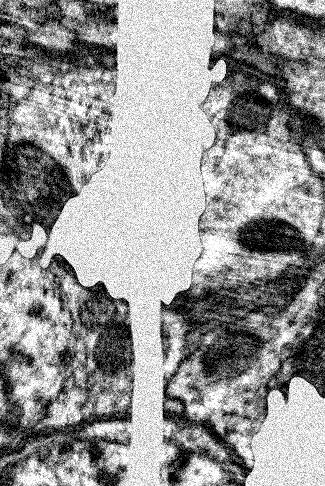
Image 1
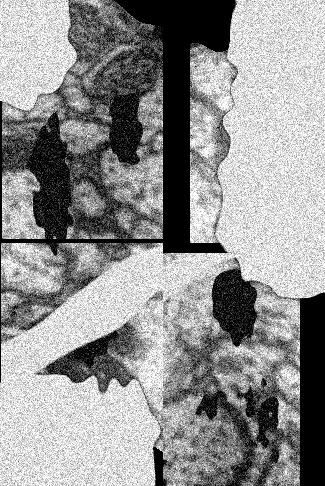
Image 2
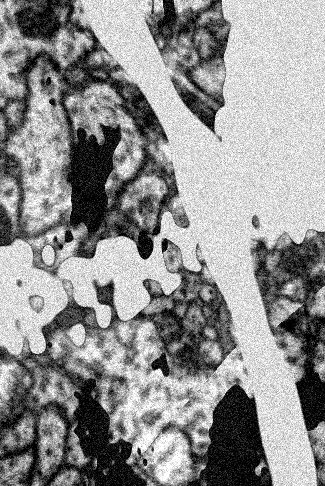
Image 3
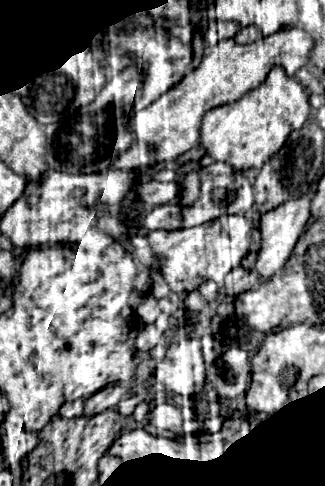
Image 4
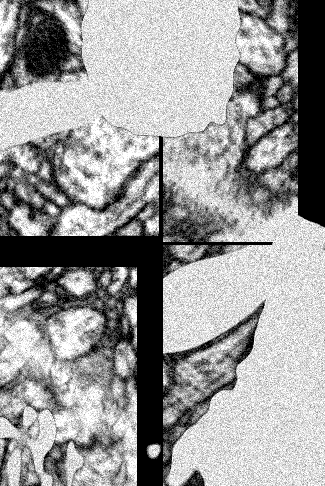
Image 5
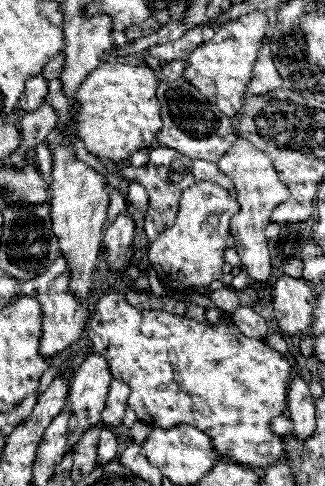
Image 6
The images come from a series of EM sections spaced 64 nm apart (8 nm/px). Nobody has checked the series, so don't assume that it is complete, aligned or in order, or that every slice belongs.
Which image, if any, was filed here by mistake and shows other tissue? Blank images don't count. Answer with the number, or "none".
1

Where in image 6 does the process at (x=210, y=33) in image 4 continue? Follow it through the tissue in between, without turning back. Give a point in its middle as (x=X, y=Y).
(x=36, y=88)

